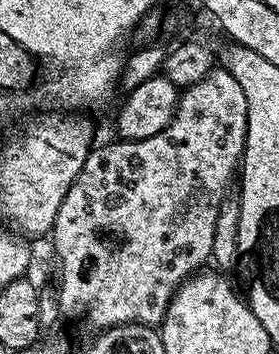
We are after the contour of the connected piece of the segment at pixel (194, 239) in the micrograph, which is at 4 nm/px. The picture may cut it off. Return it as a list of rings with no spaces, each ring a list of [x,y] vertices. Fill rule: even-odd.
[[[211,69],[204,78],[185,88],[178,97],[178,109],[174,120],[156,137],[144,137],[144,141],[113,141],[95,146],[90,156],[84,161],[84,169],[72,181],[64,201],[60,201],[60,209],[56,213],[52,240],[54,239],[54,255],[58,258],[58,305],[63,316],[83,315],[94,329],[115,327],[121,323],[161,324],[166,315],[172,297],[178,288],[191,275],[201,272],[212,259],[212,237],[216,237],[216,217],[220,217],[222,203],[227,199],[230,182],[235,182],[236,172],[242,161],[242,152],[246,149],[246,126],[248,125],[248,101],[244,97],[244,89],[240,89],[240,81],[232,77],[225,69]]]

